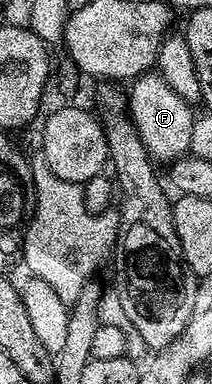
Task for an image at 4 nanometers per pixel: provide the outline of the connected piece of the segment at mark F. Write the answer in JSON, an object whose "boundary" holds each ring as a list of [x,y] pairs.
{"boundary":[[[146,73],[132,80],[127,91],[127,111],[141,138],[141,144],[147,149],[149,158],[158,164],[168,165],[175,159],[189,154],[191,145],[191,129],[195,118],[194,108],[160,73]]]}

